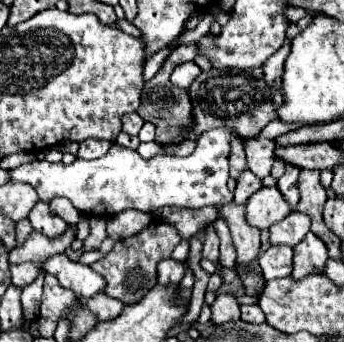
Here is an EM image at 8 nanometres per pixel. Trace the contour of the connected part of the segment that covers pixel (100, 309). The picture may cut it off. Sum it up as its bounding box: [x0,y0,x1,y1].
[81,294,127,322]

